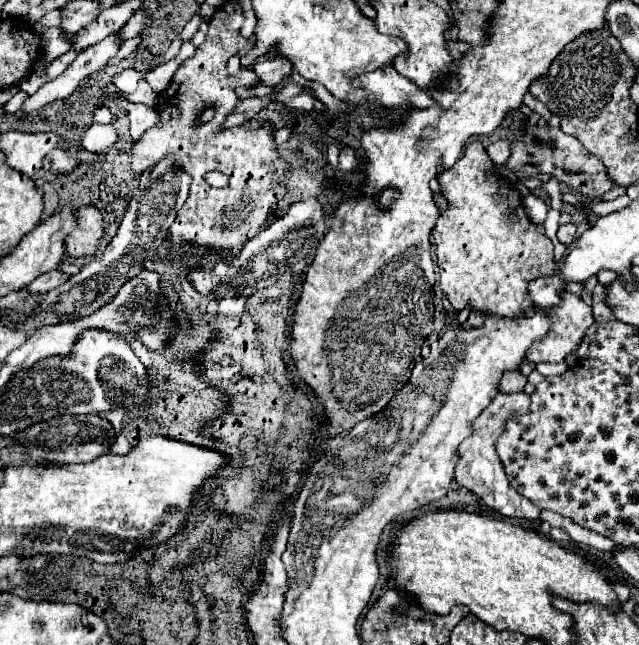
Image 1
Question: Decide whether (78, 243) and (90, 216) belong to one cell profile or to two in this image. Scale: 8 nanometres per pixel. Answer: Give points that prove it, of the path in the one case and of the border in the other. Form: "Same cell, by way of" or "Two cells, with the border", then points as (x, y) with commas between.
Same cell, by way of (89, 231)

